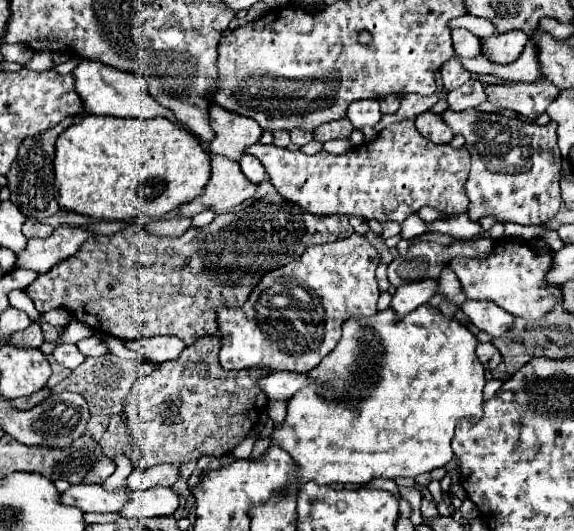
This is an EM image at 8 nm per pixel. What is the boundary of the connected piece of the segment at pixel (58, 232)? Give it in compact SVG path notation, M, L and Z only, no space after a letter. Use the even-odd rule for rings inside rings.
M63 224L63 226L55 228L55 232L45 240L31 238L29 240L31 254L27 256L27 248L25 248L25 252L21 252L17 256L17 266L31 268L39 274L49 272L53 266L57 266L57 262L71 258L79 250L81 242L85 242L85 238L91 238L91 236L93 236L93 232L89 232L81 226Z

